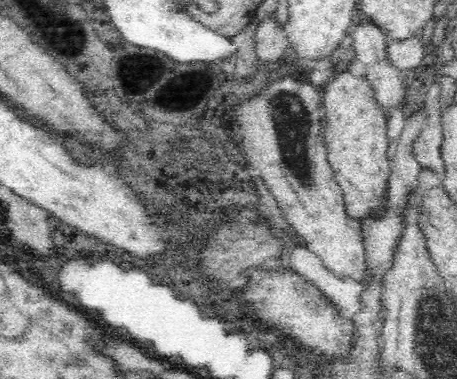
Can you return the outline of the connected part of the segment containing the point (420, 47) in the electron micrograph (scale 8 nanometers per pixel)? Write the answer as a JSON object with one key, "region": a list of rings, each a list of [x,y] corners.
{"region":[[[418,35],[387,43],[387,55],[390,62],[401,70],[409,68],[415,71],[422,64],[422,58],[426,53],[426,47]]]}

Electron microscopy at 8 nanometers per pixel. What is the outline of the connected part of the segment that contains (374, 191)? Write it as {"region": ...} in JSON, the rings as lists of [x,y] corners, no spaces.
{"region":[[[339,68],[324,85],[322,104],[327,159],[335,180],[342,188],[347,213],[360,222],[366,218],[384,216],[391,174],[387,156],[387,116],[376,100],[370,81],[364,75],[355,76],[345,68]]]}

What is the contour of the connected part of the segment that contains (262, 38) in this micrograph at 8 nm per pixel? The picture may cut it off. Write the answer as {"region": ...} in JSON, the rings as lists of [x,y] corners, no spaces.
{"region":[[[268,17],[259,22],[255,41],[258,60],[286,62],[285,50],[290,44],[285,29],[276,17]]]}

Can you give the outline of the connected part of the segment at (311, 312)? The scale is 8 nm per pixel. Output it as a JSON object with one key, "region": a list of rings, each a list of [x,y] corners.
{"region":[[[266,272],[264,280],[252,282],[244,288],[244,296],[250,300],[258,320],[274,324],[284,334],[296,338],[306,348],[312,346],[312,352],[322,354],[324,358],[342,358],[350,352],[350,342],[354,340],[354,326],[350,320],[336,316],[330,306],[324,306],[320,290],[302,282],[296,272]]]}

